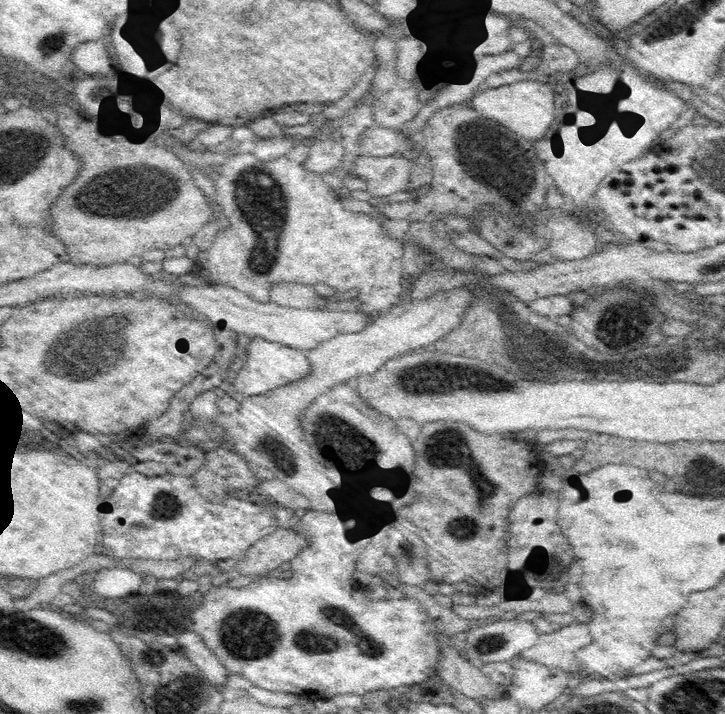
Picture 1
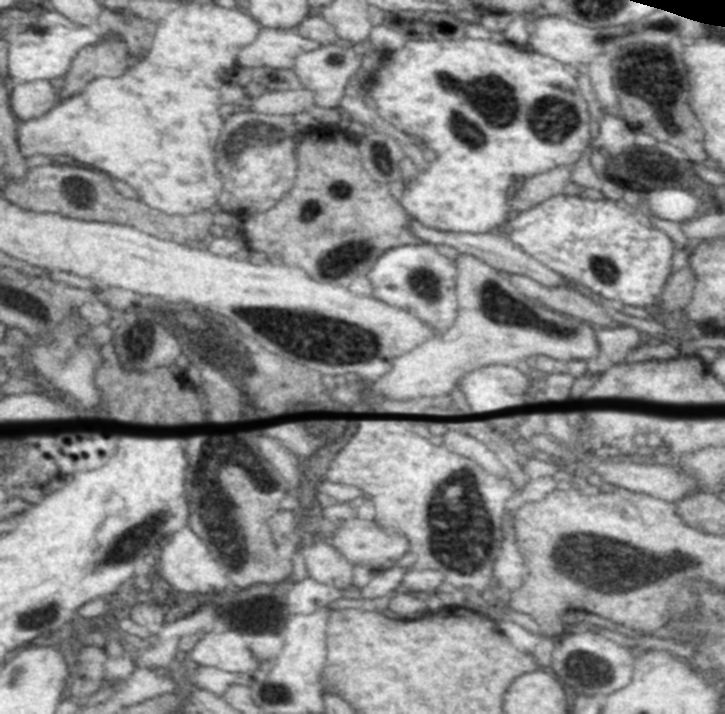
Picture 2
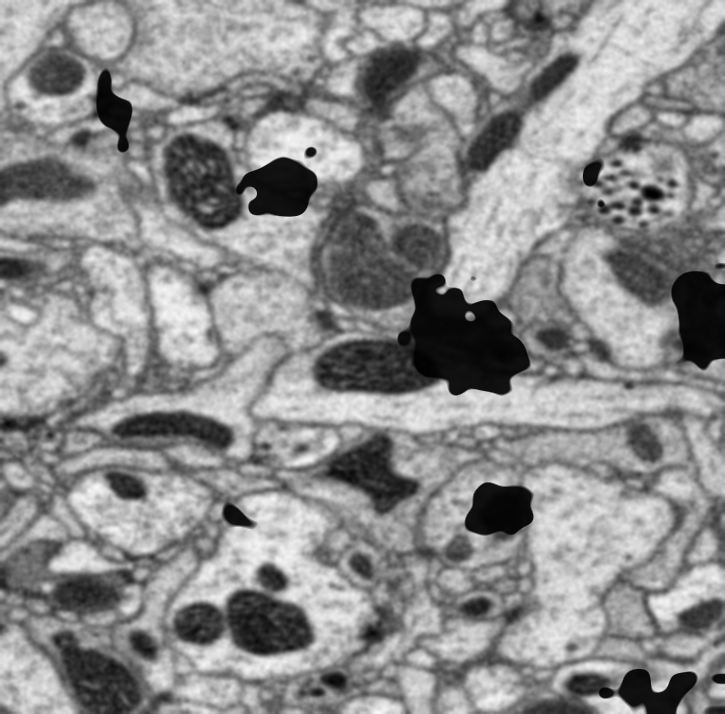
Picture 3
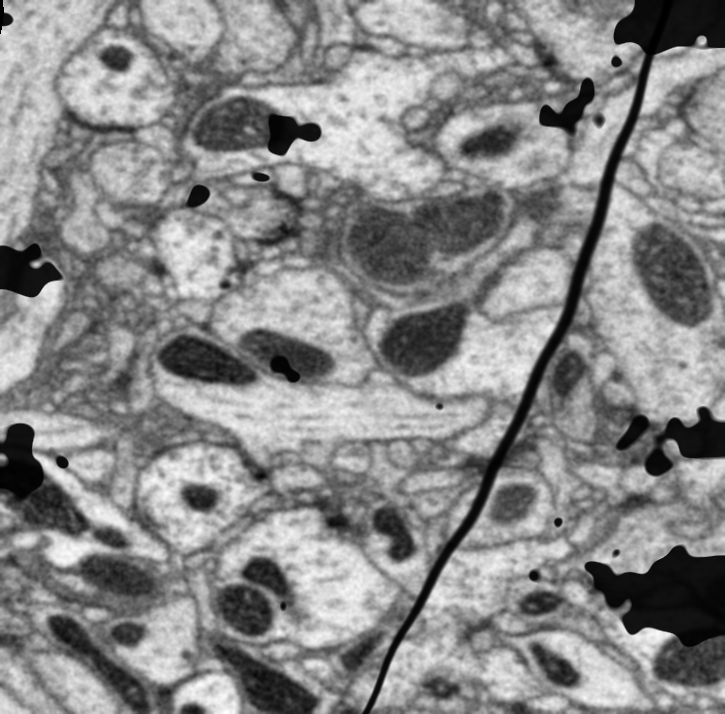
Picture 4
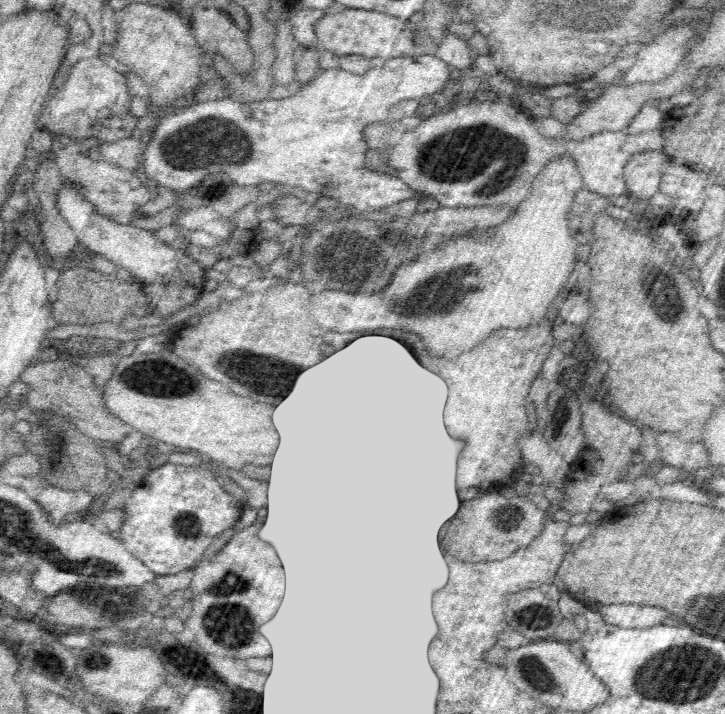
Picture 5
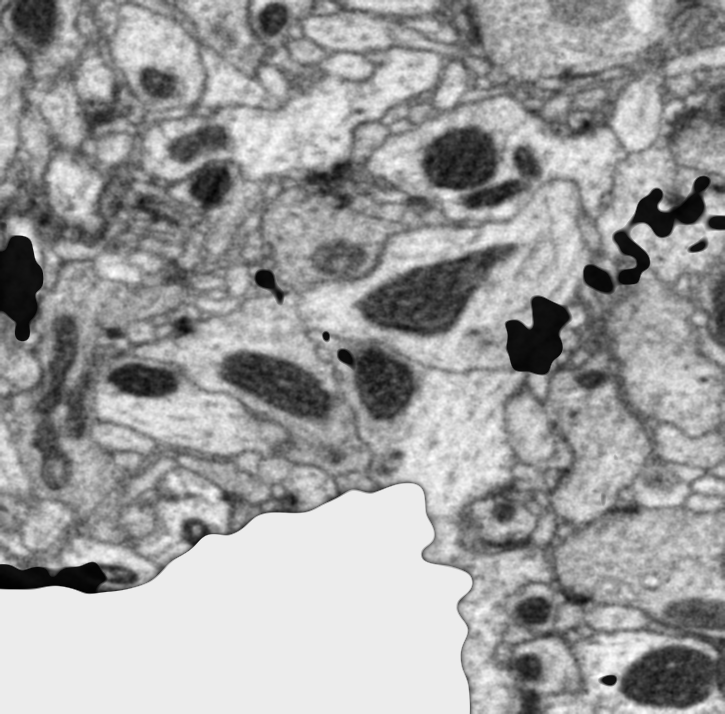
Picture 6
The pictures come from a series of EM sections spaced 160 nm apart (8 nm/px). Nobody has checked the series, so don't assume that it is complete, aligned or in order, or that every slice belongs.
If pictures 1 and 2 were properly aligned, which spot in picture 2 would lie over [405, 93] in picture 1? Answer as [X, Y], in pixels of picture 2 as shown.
[295, 606]

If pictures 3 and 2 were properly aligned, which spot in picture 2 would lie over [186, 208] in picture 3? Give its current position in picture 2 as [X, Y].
[484, 506]

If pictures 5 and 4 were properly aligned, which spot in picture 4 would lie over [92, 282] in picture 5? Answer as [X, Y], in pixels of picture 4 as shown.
[116, 258]

